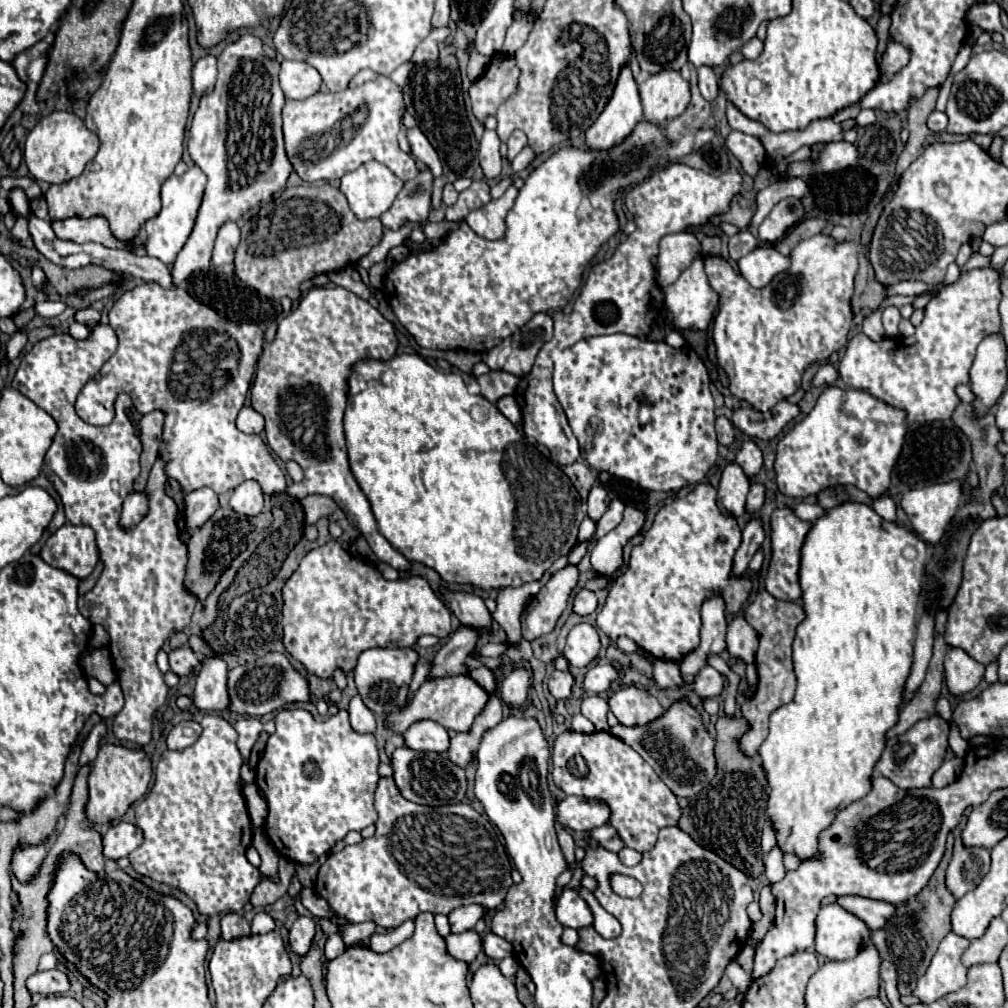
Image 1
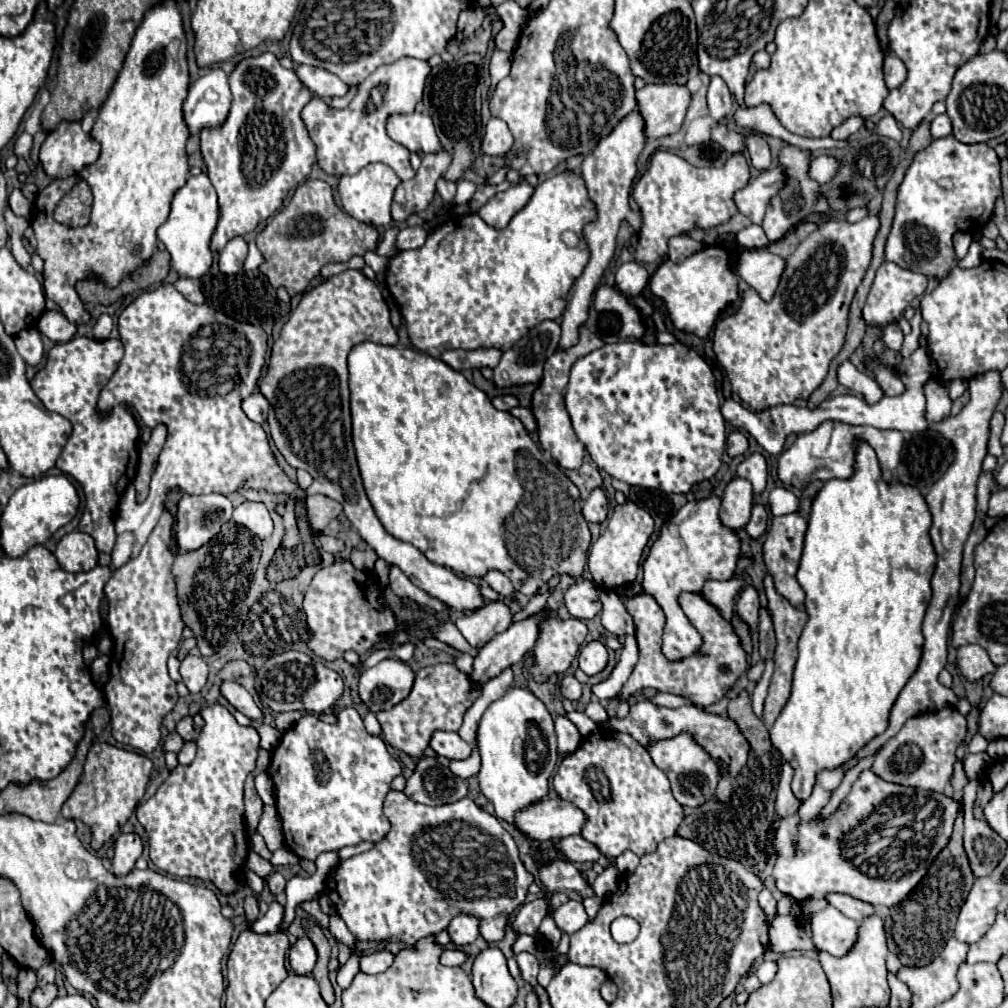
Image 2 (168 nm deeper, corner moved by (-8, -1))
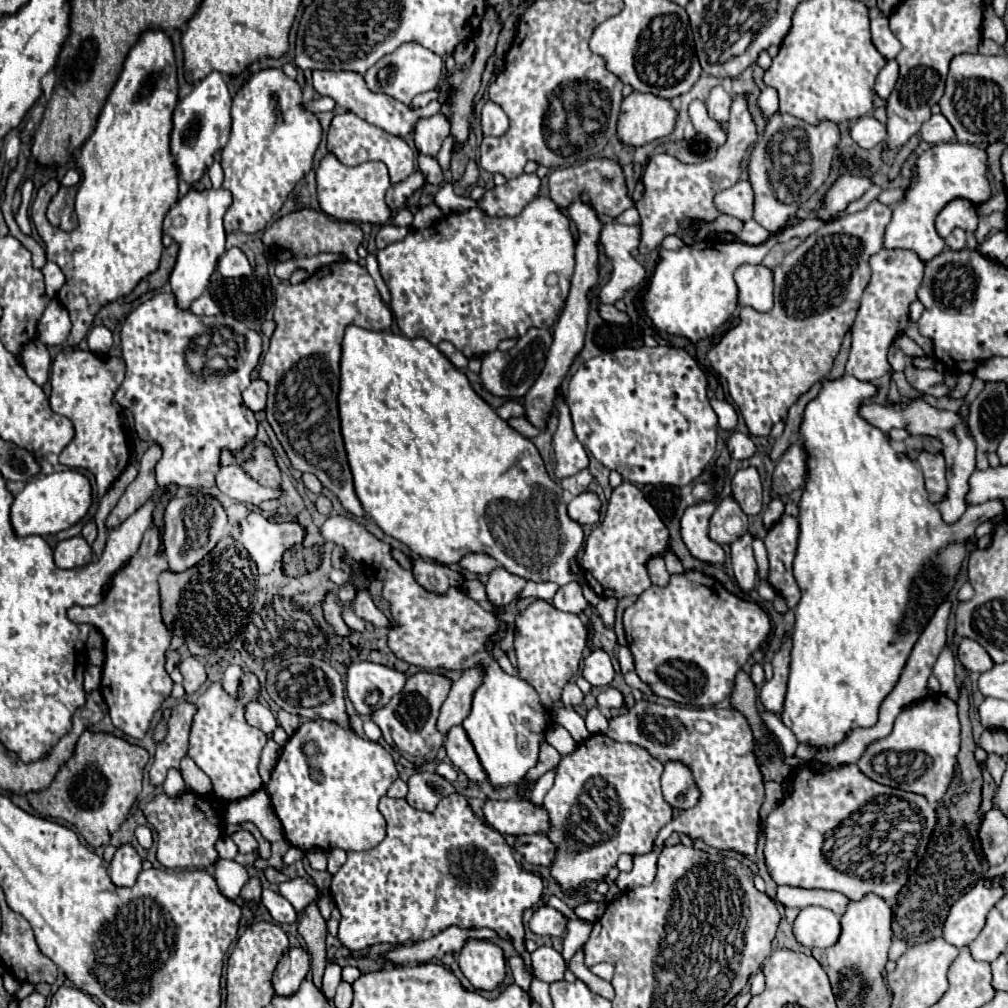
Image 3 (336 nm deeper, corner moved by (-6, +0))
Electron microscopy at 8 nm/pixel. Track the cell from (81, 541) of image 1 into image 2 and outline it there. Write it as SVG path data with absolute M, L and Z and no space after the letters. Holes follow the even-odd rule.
M84 532L66 534L58 542L54 556L60 568L66 572L84 572L84 570L92 570L98 564L96 544L92 542L92 536Z

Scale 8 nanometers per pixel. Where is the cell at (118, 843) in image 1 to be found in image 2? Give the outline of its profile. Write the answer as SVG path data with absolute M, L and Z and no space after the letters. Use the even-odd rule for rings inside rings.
M136 832L120 834L114 842L114 874L128 874L134 868L134 862L142 856L142 838Z

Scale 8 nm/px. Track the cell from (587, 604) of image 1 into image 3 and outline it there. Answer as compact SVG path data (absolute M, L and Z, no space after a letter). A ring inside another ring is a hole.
M570 581L568 585L562 585L554 595L554 607L568 613L582 613L588 605L588 601L582 595L582 589L576 581Z

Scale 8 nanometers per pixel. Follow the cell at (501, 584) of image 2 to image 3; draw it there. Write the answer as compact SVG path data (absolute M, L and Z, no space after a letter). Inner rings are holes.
M470 553L470 555L462 557L462 561L458 561L458 565L466 571L472 571L478 575L488 575L492 569L498 567L498 561L494 561L494 557L490 557L486 553Z

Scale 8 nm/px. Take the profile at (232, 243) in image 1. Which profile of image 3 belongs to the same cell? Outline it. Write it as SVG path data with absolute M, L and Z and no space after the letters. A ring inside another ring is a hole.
M232 247L218 259L218 273L222 277L246 277L252 273L252 267L246 255L238 247Z

